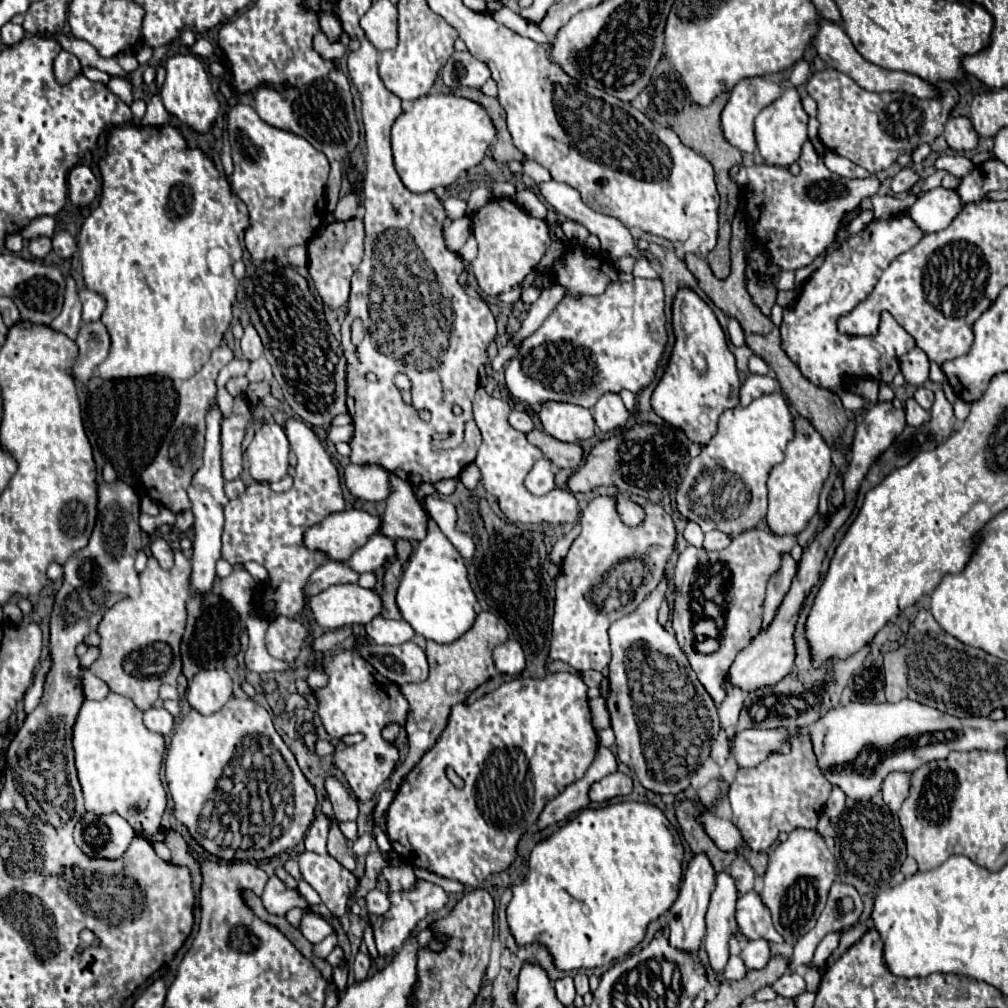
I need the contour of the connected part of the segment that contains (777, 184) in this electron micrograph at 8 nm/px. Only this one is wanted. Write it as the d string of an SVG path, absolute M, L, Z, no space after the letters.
M811 141L803 145L799 167L799 175L791 175L787 169L773 165L741 167L735 175L735 183L743 193L741 209L751 217L759 239L757 247L765 249L771 255L771 263L777 263L783 271L809 265L835 239L843 217L855 211L865 197L873 197L881 187L875 175L845 179L831 173Z

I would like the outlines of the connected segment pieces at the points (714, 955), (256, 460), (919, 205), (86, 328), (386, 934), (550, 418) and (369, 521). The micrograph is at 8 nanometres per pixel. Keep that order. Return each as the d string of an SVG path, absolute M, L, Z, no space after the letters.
M721 871L717 875L717 887L711 895L711 903L705 915L707 935L705 949L709 953L711 967L721 975L729 959L729 937L735 933L735 903L739 899L737 887L729 873Z
M263 423L245 451L251 477L261 483L273 483L287 475L289 441L279 423Z
M937 187L927 191L911 205L909 217L919 229L923 229L925 233L933 233L949 227L961 209L963 201L959 199L959 195L955 195L953 189Z
M91 321L81 325L75 343L79 347L79 357L73 365L73 375L77 381L87 383L99 363L103 363L103 359L109 355L111 337L101 321Z
M417 881L415 889L413 891L401 891L401 893L389 893L389 899L391 899L391 909L379 917L375 923L373 923L373 931L375 931L375 943L377 943L377 951L381 957L391 957L401 945L403 941L407 939L407 935L411 935L413 927L423 919L427 917L429 913L441 909L445 903L447 903L447 893L433 885L433 883L427 883L427 881Z
M543 403L539 411L539 419L543 429L563 441L563 443L579 443L595 437L595 421L589 409L571 403Z
M349 509L331 513L305 533L305 545L327 553L329 559L345 561L359 549L371 535L379 533L383 517L379 513L367 513L361 509Z

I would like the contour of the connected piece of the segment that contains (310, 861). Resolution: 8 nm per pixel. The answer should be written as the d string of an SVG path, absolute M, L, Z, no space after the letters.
M311 851L299 855L299 867L303 879L321 895L321 901L333 917L341 919L347 913L349 897L359 883L357 875L331 859L331 855L315 855Z

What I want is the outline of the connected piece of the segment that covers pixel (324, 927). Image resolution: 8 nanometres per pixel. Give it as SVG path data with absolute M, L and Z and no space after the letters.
M305 909L299 929L301 929L303 937L309 939L311 943L321 943L321 941L333 931L333 927L331 927L321 915L317 915L317 913L311 911L311 909Z

